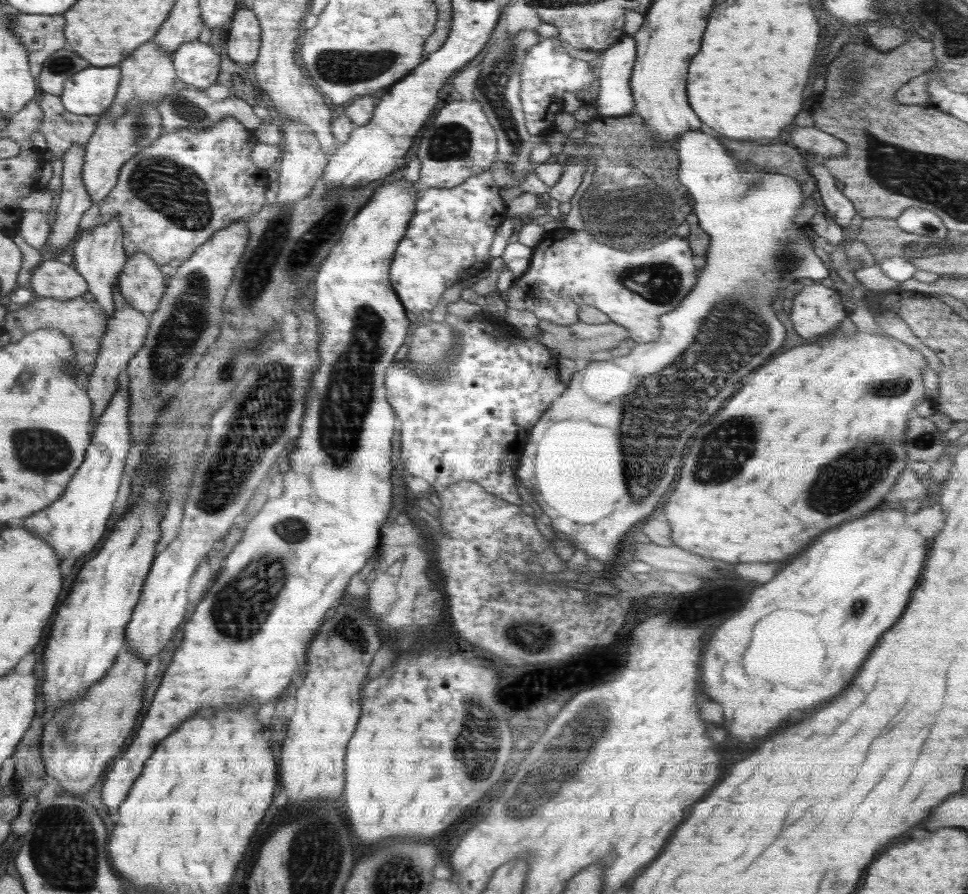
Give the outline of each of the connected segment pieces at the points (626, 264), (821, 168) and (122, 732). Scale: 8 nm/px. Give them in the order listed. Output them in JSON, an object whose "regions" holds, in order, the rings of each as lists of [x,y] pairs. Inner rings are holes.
{"regions":[[[[576,232],[572,236],[560,240],[550,241],[548,237],[534,246],[533,257],[531,258],[528,270],[513,281],[508,289],[506,299],[507,310],[534,312],[539,320],[546,320],[551,324],[559,326],[571,326],[579,321],[578,308],[580,306],[594,306],[600,312],[608,315],[608,318],[619,326],[624,326],[634,342],[650,342],[656,340],[660,334],[658,317],[674,310],[674,306],[684,299],[690,289],[696,286],[698,268],[694,262],[688,237],[678,238],[672,236],[668,242],[647,247],[648,250],[614,250],[594,238],[586,232]]],[[[822,162],[813,164],[810,172],[817,181],[817,188],[820,190],[824,206],[828,209],[830,217],[840,227],[848,227],[857,214],[852,202],[837,190],[835,178]]],[[[125,644],[124,652],[102,681],[96,682],[78,703],[64,706],[44,724],[41,756],[48,776],[58,780],[59,794],[83,797],[107,772],[106,764],[120,756],[120,750],[116,748],[130,736],[142,706],[138,692],[144,682],[144,664],[137,656]]]]}

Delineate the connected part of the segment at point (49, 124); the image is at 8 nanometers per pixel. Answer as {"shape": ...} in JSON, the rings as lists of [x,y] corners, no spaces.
{"shape":[[[41,91],[36,101],[41,104],[41,108],[45,112],[45,118],[42,121],[39,131],[44,135],[47,144],[46,150],[52,154],[53,160],[51,164],[52,178],[50,178],[50,182],[48,182],[47,189],[50,190],[57,199],[62,193],[62,157],[64,156],[64,152],[70,150],[72,146],[85,146],[92,134],[94,134],[94,130],[96,130],[96,122],[100,120],[100,115],[79,115],[68,112],[68,110],[63,107],[60,96],[48,94],[48,92]]]}

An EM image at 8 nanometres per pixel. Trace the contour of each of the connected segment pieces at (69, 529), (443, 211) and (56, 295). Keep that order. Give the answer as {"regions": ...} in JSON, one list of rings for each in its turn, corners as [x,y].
{"regions":[[[[123,380],[118,393],[110,401],[109,408],[95,423],[94,446],[89,446],[85,464],[77,470],[65,494],[48,508],[20,521],[26,530],[33,531],[48,542],[57,551],[58,558],[62,558],[62,562],[64,560],[76,562],[84,558],[88,552],[92,552],[92,548],[106,530],[104,524],[108,522],[108,516],[112,512],[112,504],[122,482],[124,464],[130,448],[130,408],[130,388]]],[[[488,168],[462,181],[457,187],[438,188],[417,191],[415,196],[416,210],[406,227],[404,237],[396,247],[394,259],[390,263],[390,282],[398,295],[405,312],[411,318],[418,318],[424,310],[431,311],[442,298],[443,291],[456,282],[476,276],[488,268],[490,245],[494,240],[498,226],[507,217],[506,203],[500,196],[501,188],[494,181],[493,168]]],[[[46,257],[31,273],[30,289],[36,295],[56,300],[72,300],[86,292],[86,282],[74,266]]]]}

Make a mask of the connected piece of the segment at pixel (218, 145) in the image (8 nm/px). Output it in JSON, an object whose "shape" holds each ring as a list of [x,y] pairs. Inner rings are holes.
{"shape":[[[230,115],[203,131],[178,129],[162,133],[149,148],[126,161],[117,184],[100,208],[99,223],[108,223],[113,218],[121,220],[125,254],[128,257],[137,253],[146,254],[158,266],[169,265],[175,259],[186,261],[216,232],[241,219],[250,218],[266,204],[265,193],[271,184],[268,173],[248,158],[258,142],[250,138],[254,138],[250,131]]]}

